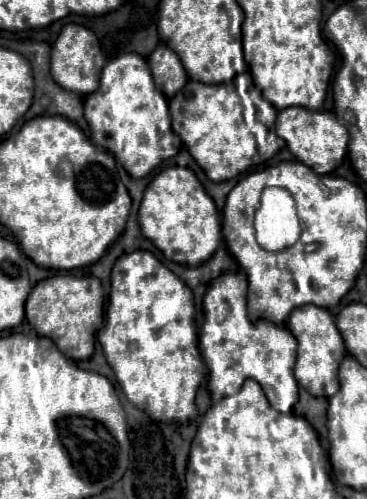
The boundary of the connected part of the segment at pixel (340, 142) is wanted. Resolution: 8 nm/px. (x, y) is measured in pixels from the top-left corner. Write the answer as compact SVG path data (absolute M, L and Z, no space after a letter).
M300 106L284 108L278 112L278 118L276 118L276 134L286 140L290 152L300 162L310 166L320 176L330 174L346 156L348 130L344 130L344 126L330 112L316 112Z

